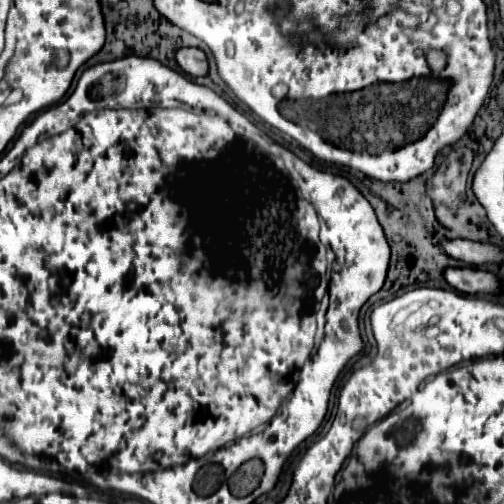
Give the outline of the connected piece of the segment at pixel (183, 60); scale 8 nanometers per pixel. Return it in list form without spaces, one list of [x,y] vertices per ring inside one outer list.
[[[184,47],[176,51],[178,65],[192,77],[206,77],[208,75],[208,59],[206,53],[198,47]]]

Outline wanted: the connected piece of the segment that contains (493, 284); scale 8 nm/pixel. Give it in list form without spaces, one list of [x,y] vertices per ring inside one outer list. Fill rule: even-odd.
[[[478,267],[446,269],[444,279],[460,293],[468,293],[468,295],[500,293],[500,277],[486,269],[478,269]]]

